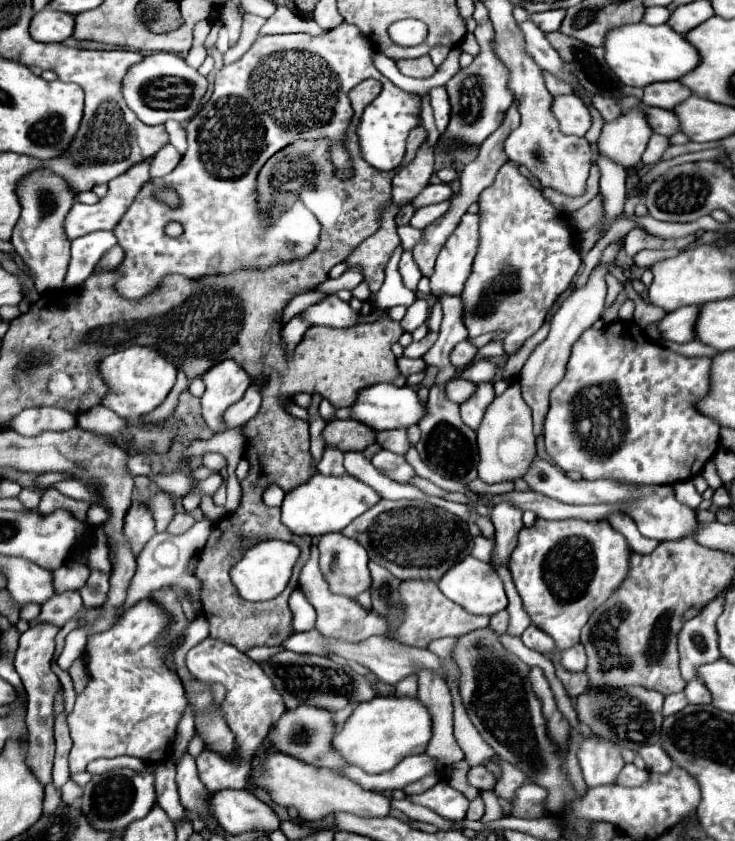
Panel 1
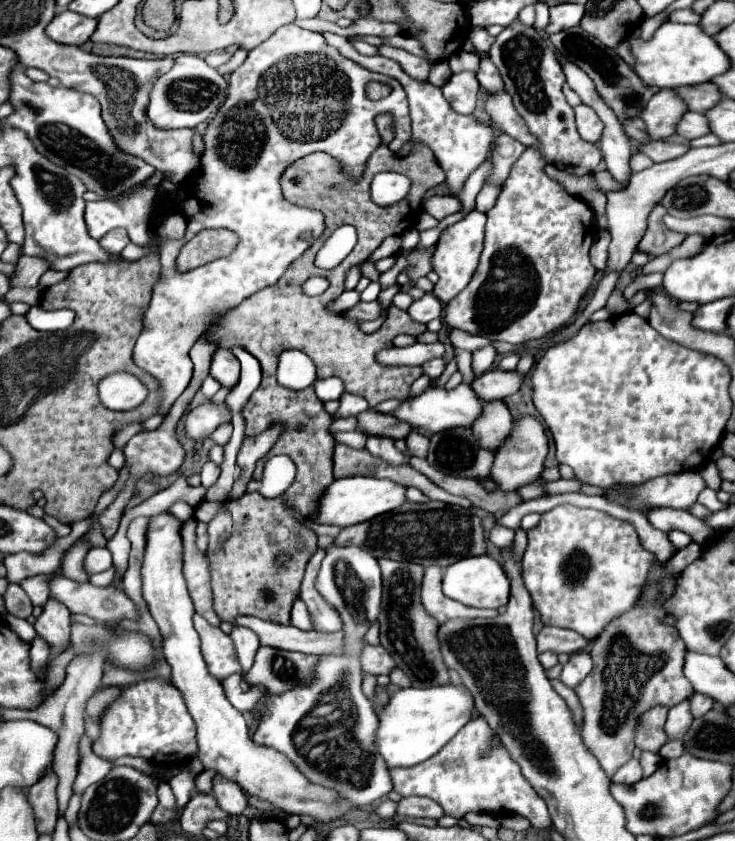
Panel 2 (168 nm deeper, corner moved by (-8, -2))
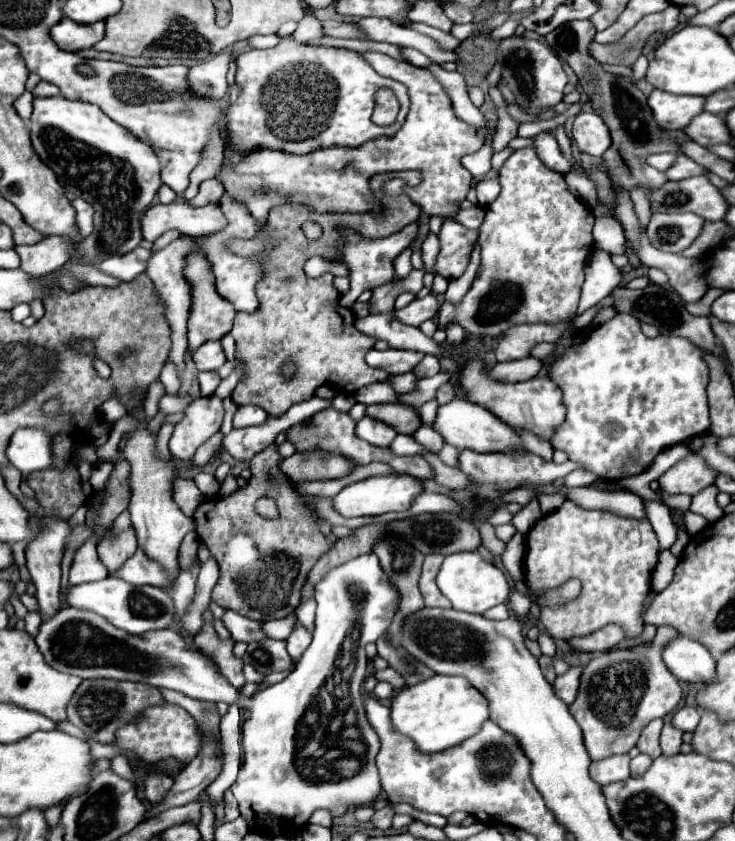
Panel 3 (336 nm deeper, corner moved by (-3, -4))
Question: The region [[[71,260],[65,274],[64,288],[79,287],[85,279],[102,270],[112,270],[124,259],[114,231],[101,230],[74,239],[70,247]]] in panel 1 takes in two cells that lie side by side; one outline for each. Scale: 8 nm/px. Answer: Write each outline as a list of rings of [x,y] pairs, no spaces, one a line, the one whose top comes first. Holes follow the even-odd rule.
[[[101,230],[74,239],[70,247],[71,260],[65,274],[64,288],[79,287],[94,272],[104,254],[118,246],[114,231]]]
[[[116,246],[109,250],[109,252],[104,254],[104,257],[100,262],[97,263],[97,266],[94,268],[94,272],[102,270],[112,270],[112,268],[118,268],[118,265],[124,259],[124,254],[122,248]]]

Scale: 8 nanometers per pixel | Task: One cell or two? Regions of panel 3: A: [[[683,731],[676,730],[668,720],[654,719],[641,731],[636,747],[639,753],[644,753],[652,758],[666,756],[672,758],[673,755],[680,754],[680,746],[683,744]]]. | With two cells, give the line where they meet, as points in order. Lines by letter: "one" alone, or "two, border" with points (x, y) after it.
A: two, border (664, 721), (658, 739), (663, 753)

